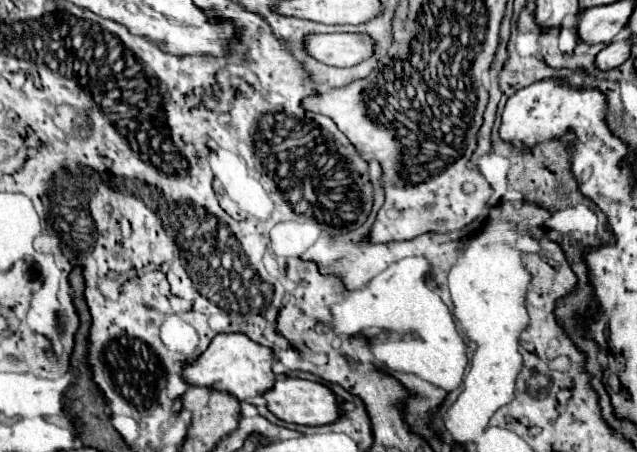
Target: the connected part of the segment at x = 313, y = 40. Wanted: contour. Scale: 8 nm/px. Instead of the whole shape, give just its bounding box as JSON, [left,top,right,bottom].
[304,34,374,66]

